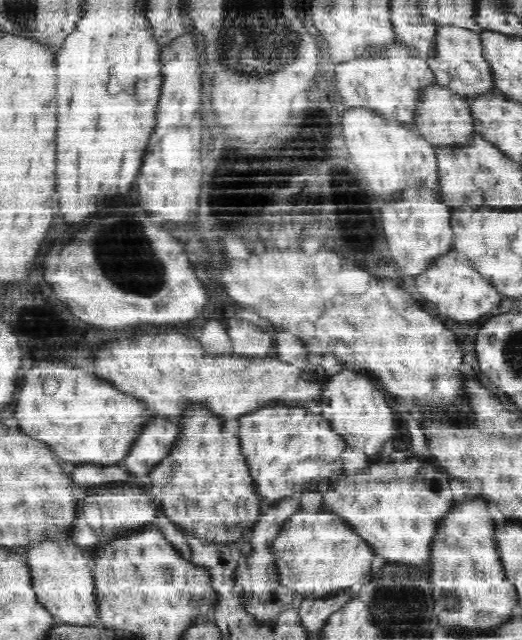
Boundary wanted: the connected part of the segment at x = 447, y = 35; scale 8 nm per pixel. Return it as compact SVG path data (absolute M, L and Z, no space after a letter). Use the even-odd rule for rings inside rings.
M439 27L435 50L427 60L436 75L437 85L471 102L482 95L497 94L493 68L484 56L480 34L458 27Z

